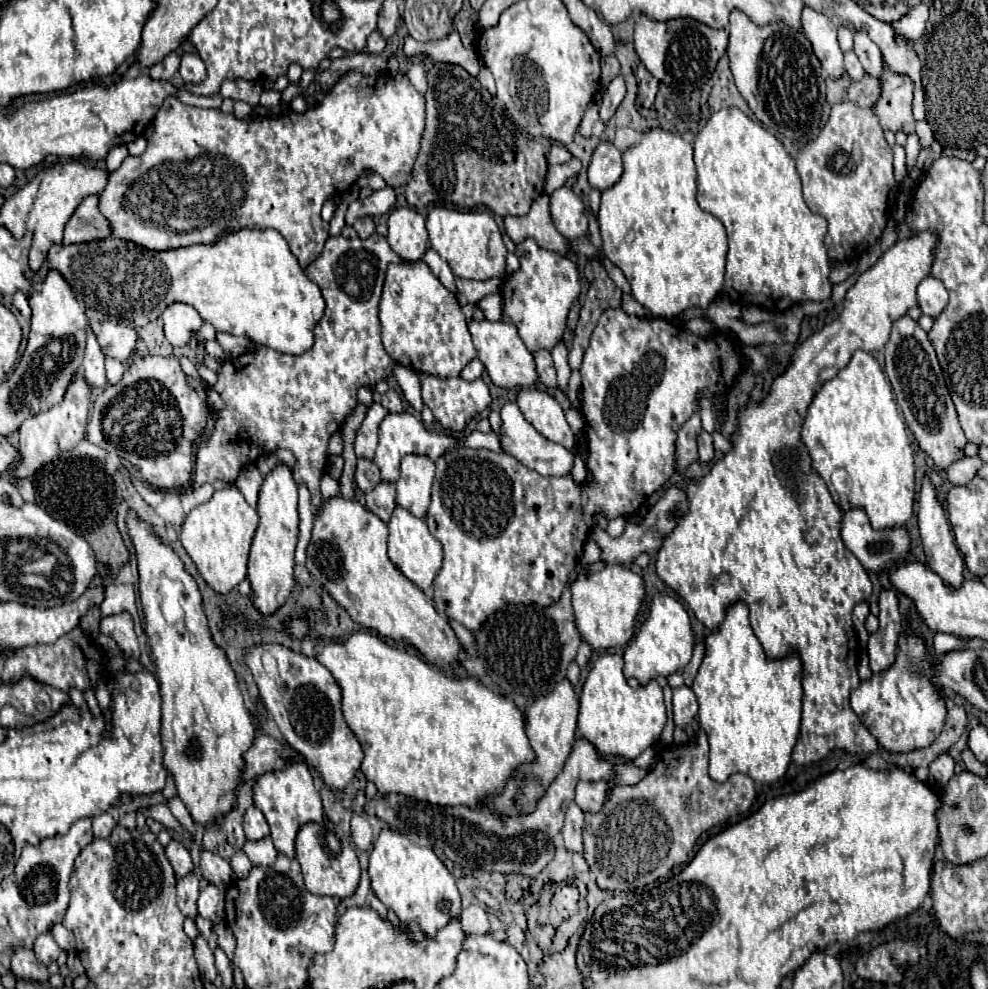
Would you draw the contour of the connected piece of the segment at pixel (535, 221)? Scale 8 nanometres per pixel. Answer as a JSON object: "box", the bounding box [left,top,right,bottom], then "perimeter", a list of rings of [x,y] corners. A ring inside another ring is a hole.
{"box":[504,193,568,255],"perimeter":[[[542,193],[532,203],[528,215],[506,217],[504,219],[504,231],[516,245],[522,243],[524,239],[532,237],[532,239],[536,239],[538,247],[544,247],[548,251],[556,251],[560,255],[564,255],[568,251],[568,239],[556,231],[552,219],[550,219],[546,193]]]}

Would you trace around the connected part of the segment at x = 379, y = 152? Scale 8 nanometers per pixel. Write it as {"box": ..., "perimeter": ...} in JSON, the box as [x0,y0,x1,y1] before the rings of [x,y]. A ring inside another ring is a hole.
{"box":[100,71,424,269],"perimeter":[[[348,71],[340,77],[340,81],[326,93],[326,97],[318,103],[318,107],[308,109],[304,115],[302,113],[286,113],[280,117],[266,117],[266,119],[236,119],[232,113],[224,115],[220,109],[200,109],[182,103],[178,97],[166,97],[162,103],[160,111],[156,113],[152,121],[152,133],[148,137],[146,151],[138,157],[126,157],[120,169],[110,173],[106,189],[100,193],[100,211],[104,217],[110,219],[112,225],[112,235],[124,241],[132,241],[140,247],[146,247],[150,251],[170,251],[170,249],[180,249],[180,247],[190,247],[190,245],[212,245],[222,233],[230,231],[240,231],[240,229],[276,229],[290,245],[290,251],[294,257],[298,257],[298,263],[306,269],[312,261],[316,261],[322,251],[324,243],[330,237],[328,229],[324,229],[324,221],[320,219],[320,209],[322,205],[336,193],[348,191],[354,181],[364,173],[364,171],[374,171],[384,177],[384,181],[390,187],[402,187],[408,183],[408,173],[412,171],[414,159],[420,151],[420,139],[424,133],[424,97],[412,87],[408,77],[402,77],[396,81],[390,75],[384,77],[366,77],[360,71]]]}

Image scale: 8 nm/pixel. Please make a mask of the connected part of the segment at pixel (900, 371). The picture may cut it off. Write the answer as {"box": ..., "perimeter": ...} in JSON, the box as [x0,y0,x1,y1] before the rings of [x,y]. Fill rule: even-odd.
{"box":[884,315,966,471],"perimeter":[[[908,315],[900,317],[892,325],[892,333],[884,349],[884,371],[896,393],[896,403],[904,411],[906,423],[914,433],[920,449],[930,455],[936,467],[942,471],[952,461],[962,459],[962,447],[966,445],[966,437],[958,425],[956,409],[946,389],[936,351],[928,339],[928,333],[918,325],[918,321]]]}

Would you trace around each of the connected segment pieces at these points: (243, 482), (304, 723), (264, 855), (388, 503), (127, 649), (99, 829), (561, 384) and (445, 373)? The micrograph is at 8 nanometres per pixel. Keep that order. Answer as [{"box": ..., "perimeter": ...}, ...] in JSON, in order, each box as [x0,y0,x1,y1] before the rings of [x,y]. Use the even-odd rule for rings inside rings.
[{"box":[236,463,262,507],"perimeter":[[[248,463],[246,467],[242,467],[238,479],[236,479],[236,487],[242,491],[242,495],[246,497],[246,501],[250,505],[256,507],[256,499],[258,499],[258,491],[262,485],[262,475],[256,469],[254,463]]]},{"box":[246,645,362,789],"perimeter":[[[260,645],[248,649],[246,663],[260,689],[260,697],[276,725],[308,765],[312,765],[322,781],[332,789],[344,789],[352,783],[362,763],[362,747],[342,715],[342,691],[332,673],[312,657],[298,655],[282,645]],[[262,651],[270,651],[278,661],[278,677],[270,677],[262,665]]]},{"box":[244,837,278,867],"perimeter":[[[270,837],[260,839],[260,841],[246,841],[244,853],[248,855],[248,859],[254,865],[260,865],[260,867],[270,867],[276,861],[276,855],[278,855]]]},{"box":[366,483,396,523],"perimeter":[[[378,483],[372,491],[366,491],[366,507],[380,517],[384,523],[388,523],[388,519],[392,517],[392,511],[396,507],[394,503],[394,485],[392,483]]]},{"box":[100,613,140,659],"perimeter":[[[128,613],[102,617],[100,619],[100,633],[112,637],[128,657],[134,657],[134,659],[140,657],[138,637],[134,633],[134,623],[132,623],[132,617]]]},{"box":[92,813,114,837],"perimeter":[[[104,813],[100,817],[92,817],[92,831],[94,837],[108,837],[110,831],[114,827],[114,819],[110,817],[110,813]]]},{"box":[552,341,572,395],"perimeter":[[[562,341],[552,349],[552,359],[554,359],[556,373],[558,373],[558,389],[566,395],[568,393],[568,381],[570,381],[572,369],[568,365],[568,351],[566,351]]]},{"box":[380,261,476,377],"perimeter":[[[424,261],[388,267],[380,299],[380,323],[386,353],[396,363],[414,371],[438,377],[458,377],[466,363],[476,359],[476,347],[456,295],[438,281]]]}]

